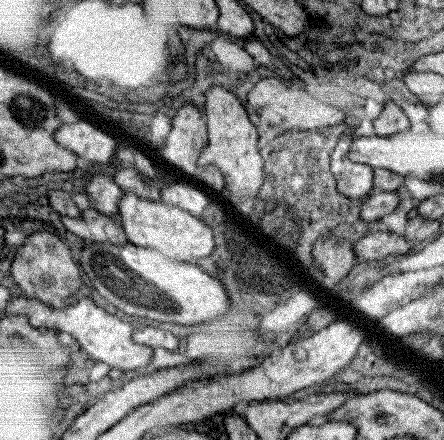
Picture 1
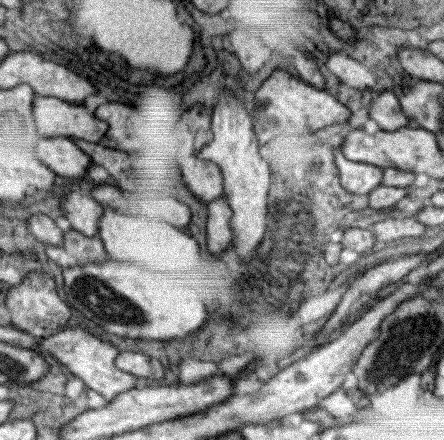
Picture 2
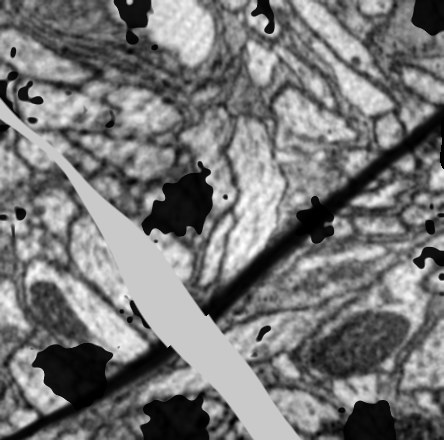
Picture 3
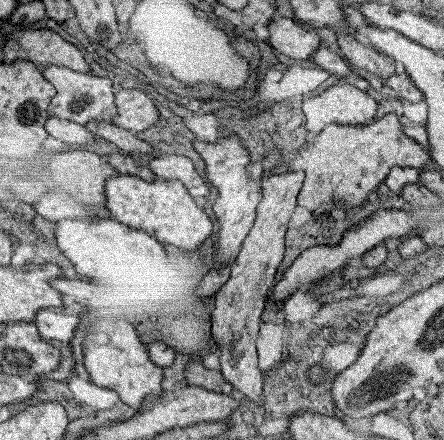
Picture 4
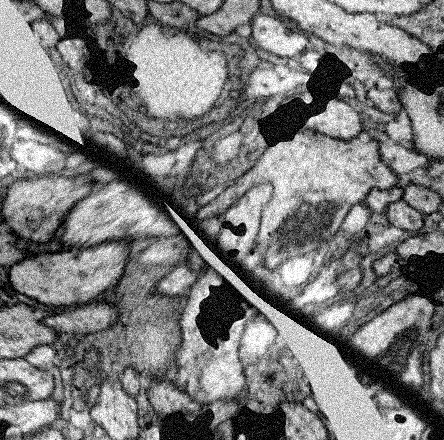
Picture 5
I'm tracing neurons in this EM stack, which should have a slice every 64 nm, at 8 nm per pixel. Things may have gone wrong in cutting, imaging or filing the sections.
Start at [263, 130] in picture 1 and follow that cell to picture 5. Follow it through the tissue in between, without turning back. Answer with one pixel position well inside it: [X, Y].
[329, 116]

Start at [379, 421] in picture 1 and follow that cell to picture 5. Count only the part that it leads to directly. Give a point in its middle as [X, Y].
[293, 424]

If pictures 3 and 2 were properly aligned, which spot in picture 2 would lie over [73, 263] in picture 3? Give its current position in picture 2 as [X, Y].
[106, 251]

